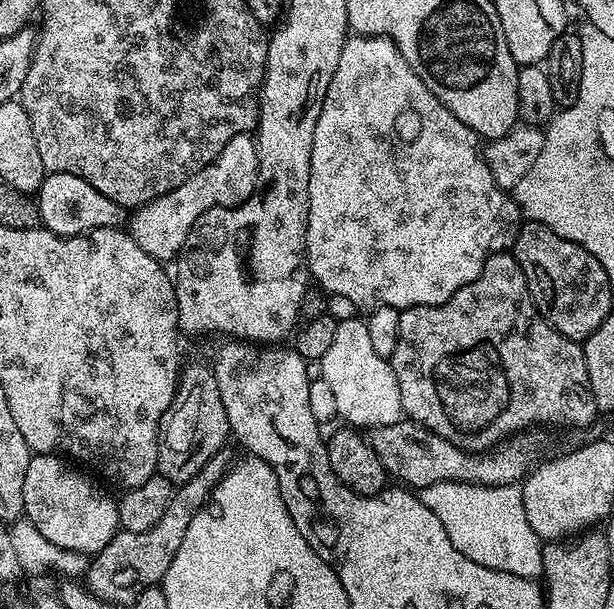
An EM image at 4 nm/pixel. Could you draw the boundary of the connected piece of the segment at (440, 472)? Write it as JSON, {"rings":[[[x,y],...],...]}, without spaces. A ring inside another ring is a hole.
{"rings":[[[401,418],[390,426],[378,426],[367,433],[368,445],[378,454],[378,462],[382,462],[385,473],[392,476],[393,481],[419,490],[426,486],[434,486],[434,482],[450,482],[457,480],[463,484],[485,484],[486,486],[502,486],[523,481],[528,473],[545,459],[544,436],[540,430],[525,430],[515,433],[507,440],[496,445],[487,452],[467,452],[454,442],[446,442],[438,434],[428,428],[416,424],[413,420]]]}

